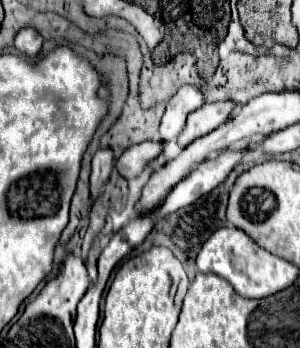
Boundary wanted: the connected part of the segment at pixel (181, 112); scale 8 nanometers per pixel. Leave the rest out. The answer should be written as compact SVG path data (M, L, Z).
M183 85L167 103L167 109L165 109L165 115L163 115L161 127L159 127L159 139L175 141L185 127L187 115L191 111L199 109L203 103L205 103L205 99L203 99L203 93L199 87Z

